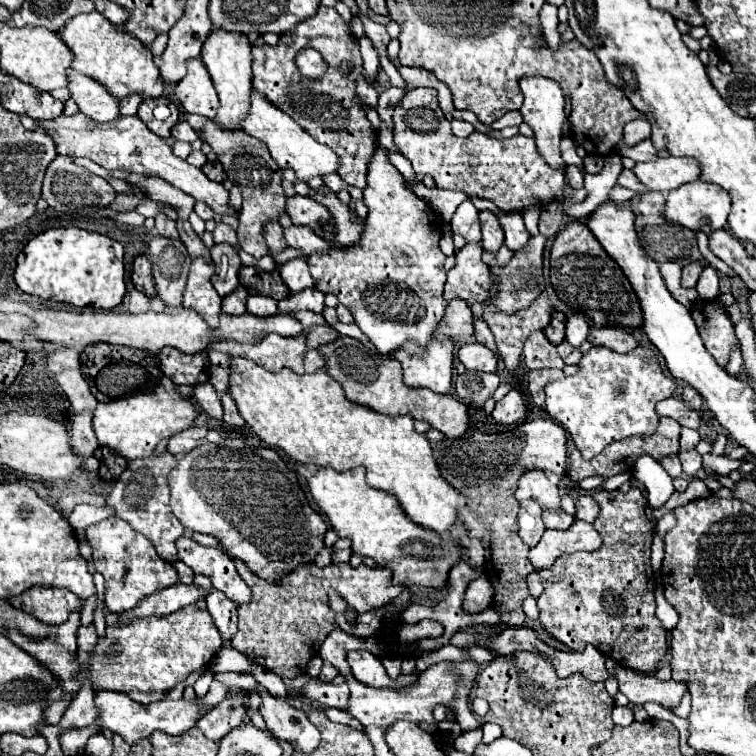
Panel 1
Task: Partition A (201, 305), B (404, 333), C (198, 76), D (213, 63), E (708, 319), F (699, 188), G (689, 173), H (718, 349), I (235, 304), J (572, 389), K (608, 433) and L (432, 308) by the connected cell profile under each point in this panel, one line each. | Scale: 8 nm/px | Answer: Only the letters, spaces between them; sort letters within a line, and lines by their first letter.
A
B L
C
D
E H
F
G
I
J K

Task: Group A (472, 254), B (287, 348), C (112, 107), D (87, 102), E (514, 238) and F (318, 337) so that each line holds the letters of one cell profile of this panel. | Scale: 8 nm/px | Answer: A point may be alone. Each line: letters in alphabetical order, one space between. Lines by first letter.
A
B
C D
E
F

